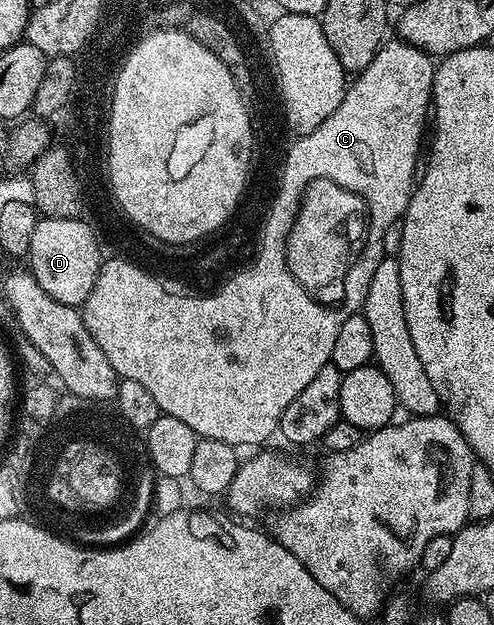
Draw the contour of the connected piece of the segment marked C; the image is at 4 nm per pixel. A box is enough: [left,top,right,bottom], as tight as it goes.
[83,39,434,446]

